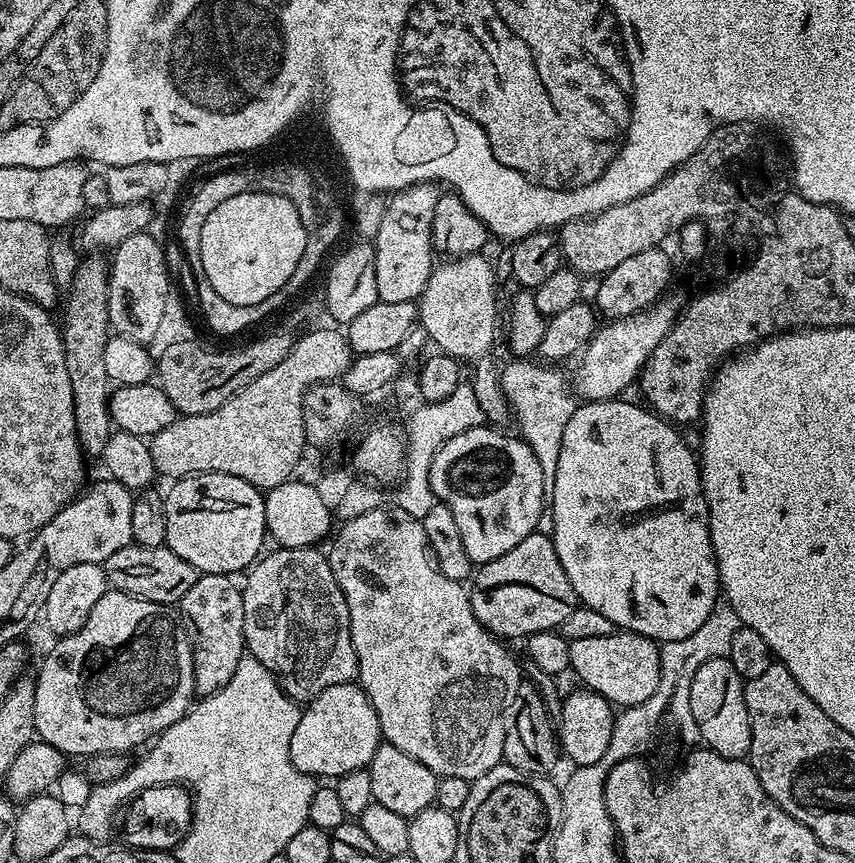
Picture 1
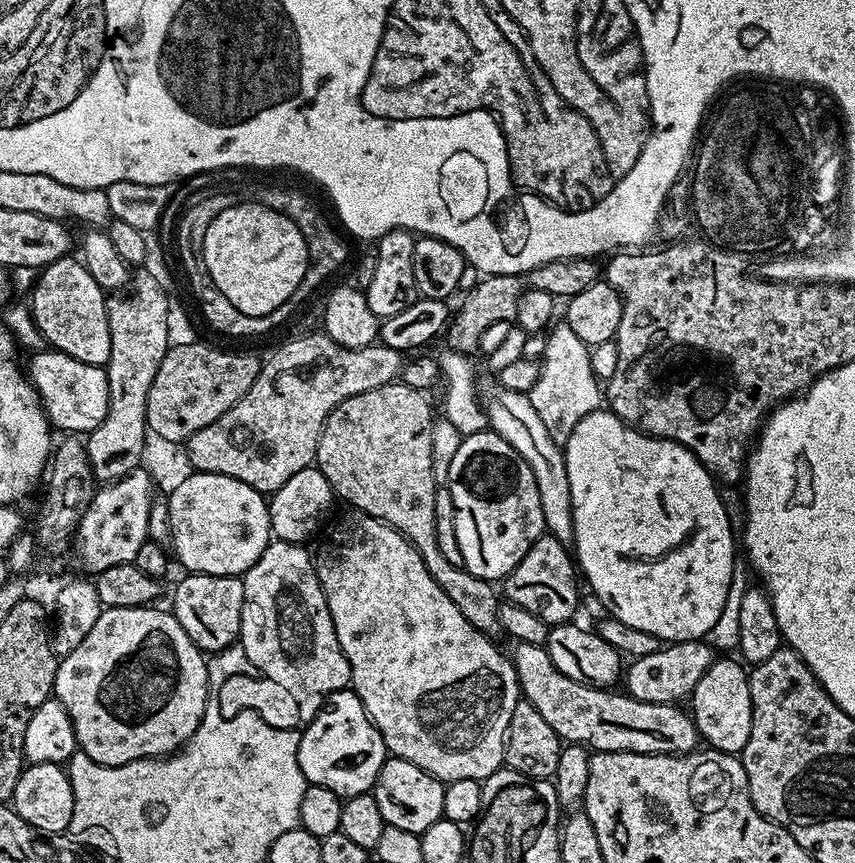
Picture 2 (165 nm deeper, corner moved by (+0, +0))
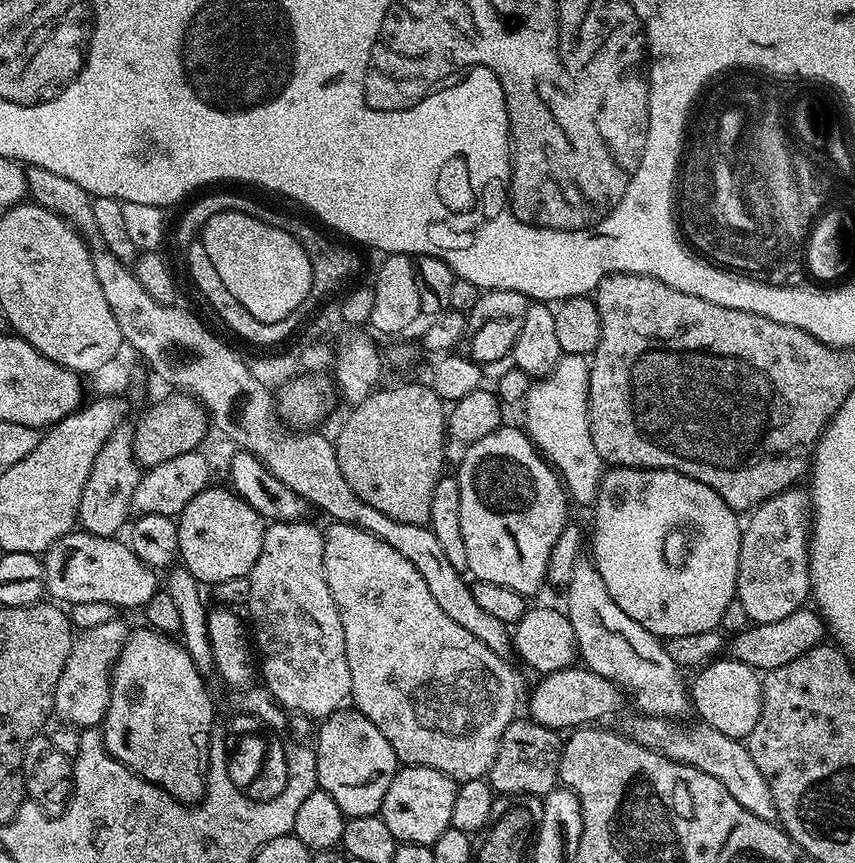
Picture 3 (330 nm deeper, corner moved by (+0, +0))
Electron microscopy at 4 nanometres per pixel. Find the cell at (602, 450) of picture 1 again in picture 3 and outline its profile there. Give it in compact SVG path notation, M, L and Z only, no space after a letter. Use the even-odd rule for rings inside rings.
M609 467L603 473L600 480L600 488L597 490L597 498L594 503L596 517L592 520L592 536L590 532L590 544L592 540L592 553L590 559L595 564L598 574L602 574L602 582L606 582L606 590L610 590L610 598L634 618L646 630L650 630L656 636L667 638L678 634L702 634L703 632L715 632L724 623L726 606L736 599L736 579L738 578L738 554L740 553L740 534L742 524L737 513L732 511L722 498L710 486L702 486L694 478L686 474L672 472L669 468L617 468Z

